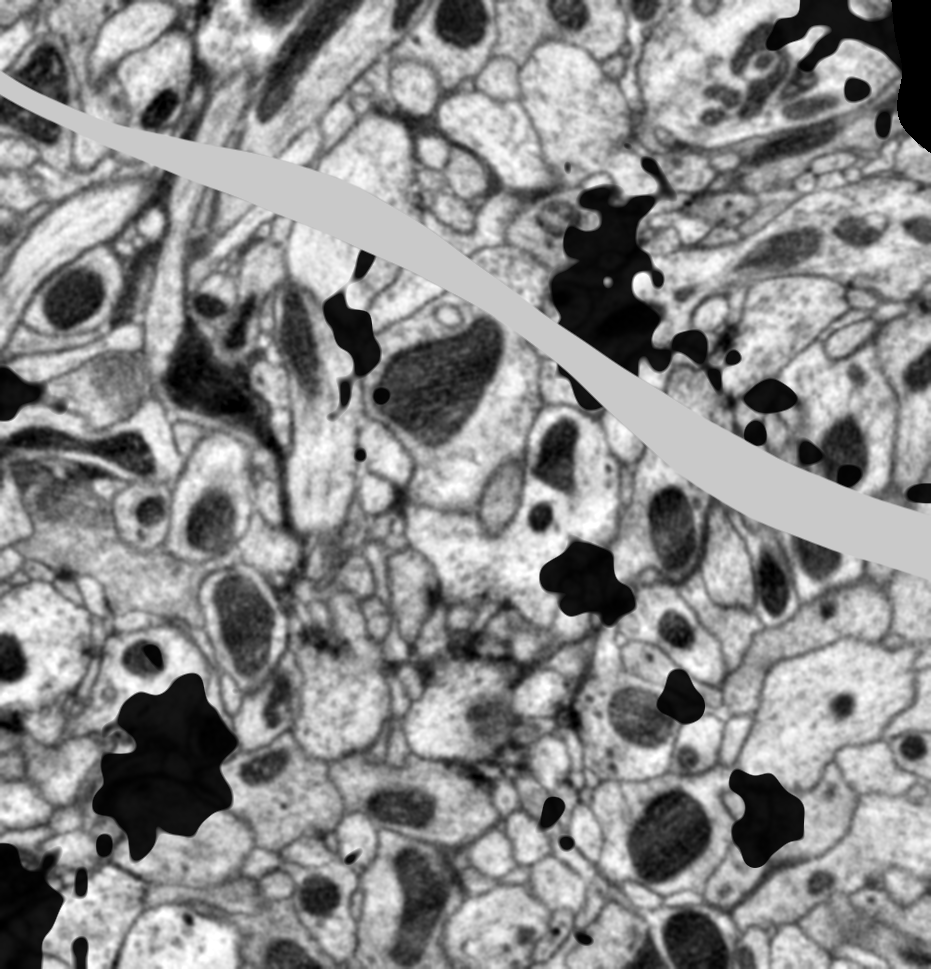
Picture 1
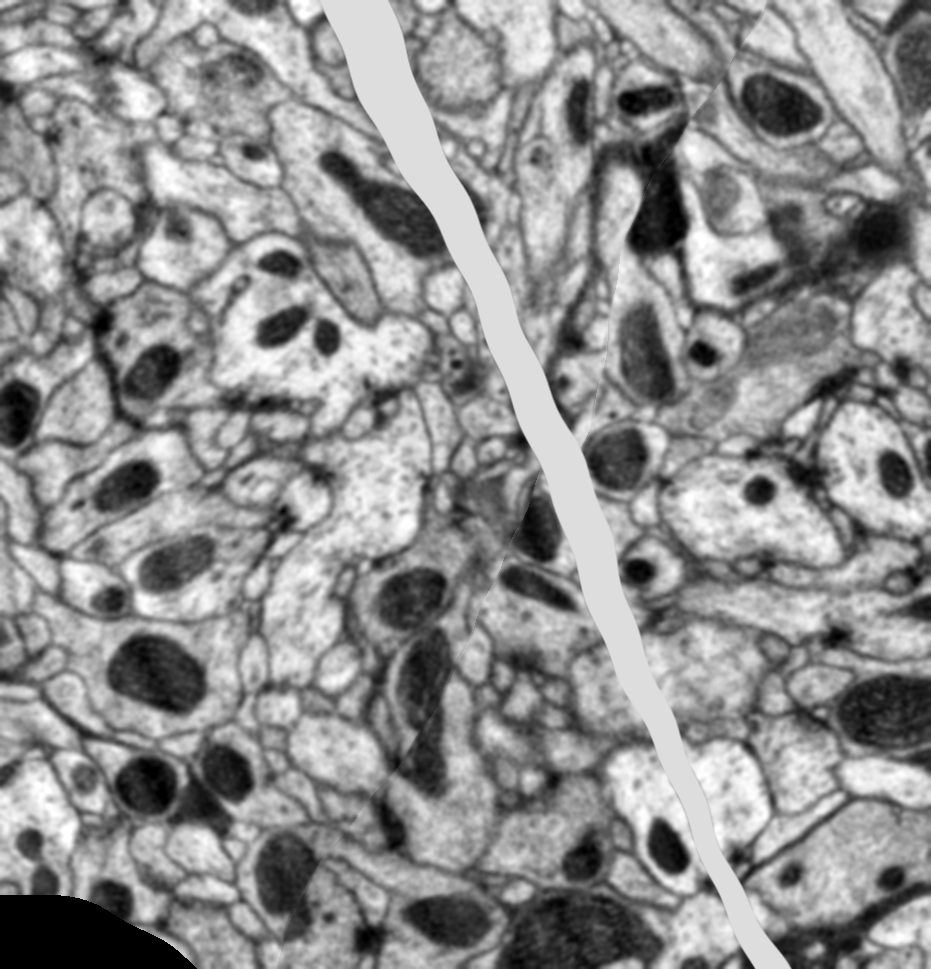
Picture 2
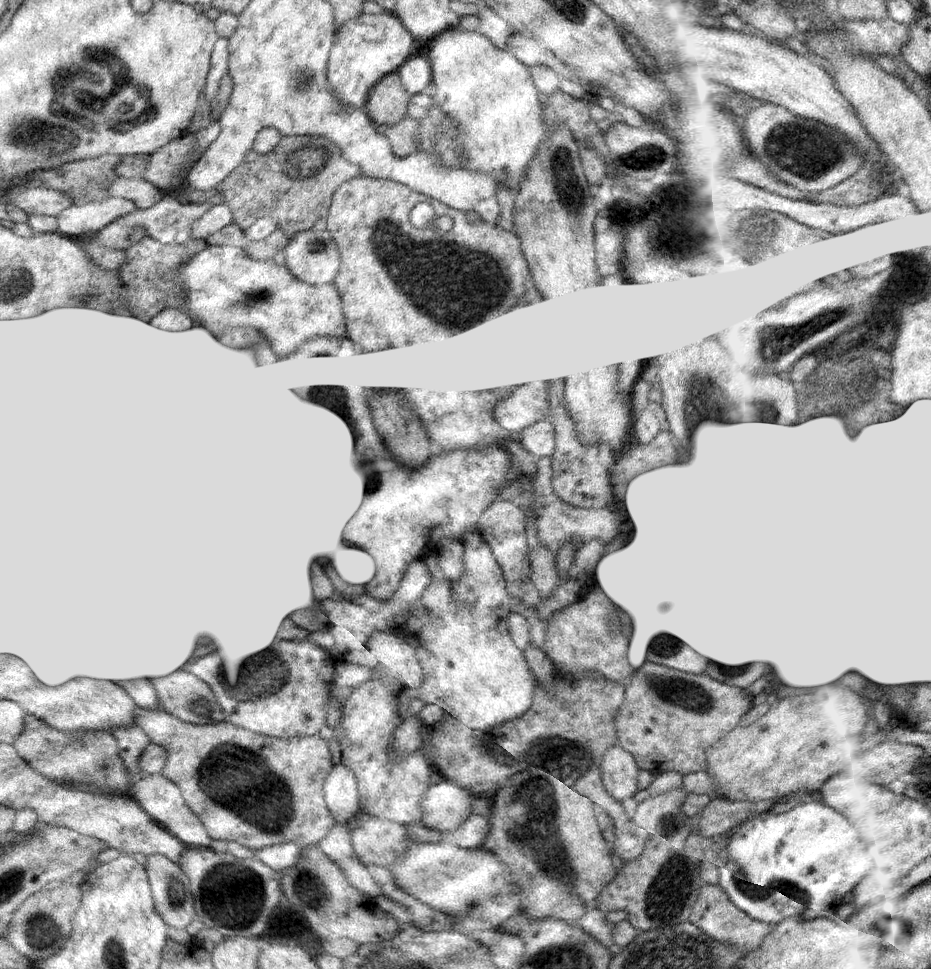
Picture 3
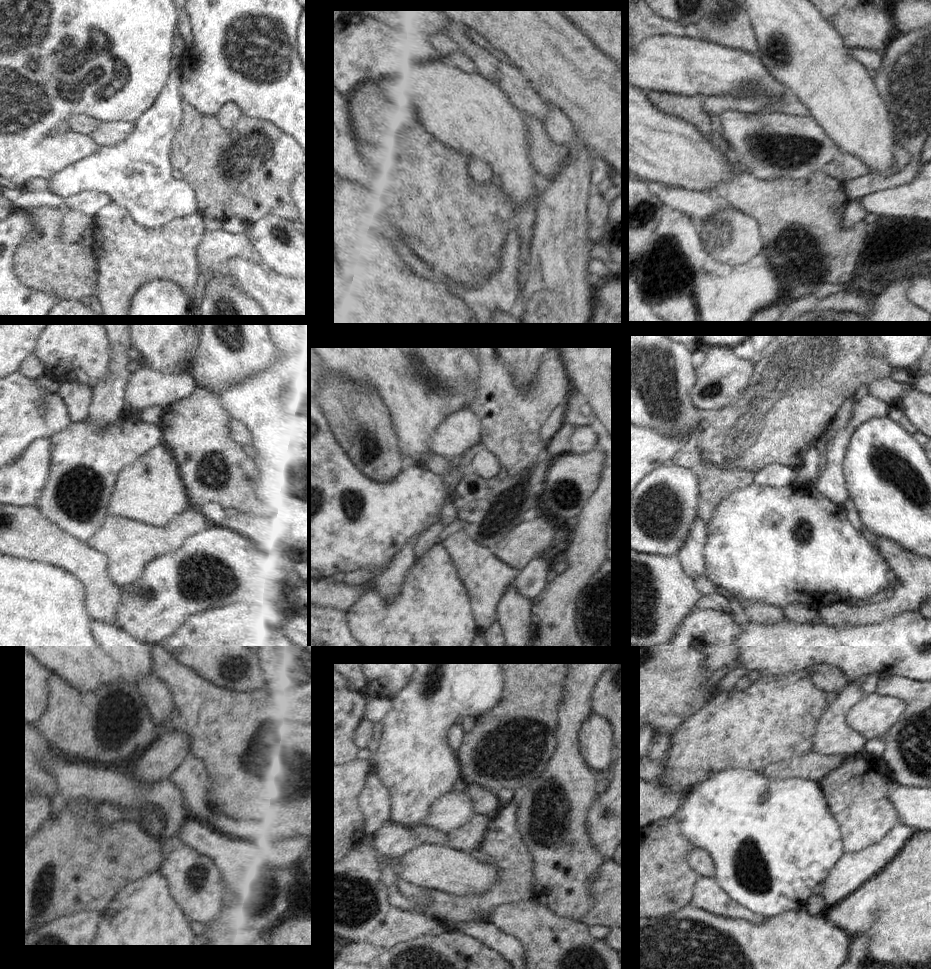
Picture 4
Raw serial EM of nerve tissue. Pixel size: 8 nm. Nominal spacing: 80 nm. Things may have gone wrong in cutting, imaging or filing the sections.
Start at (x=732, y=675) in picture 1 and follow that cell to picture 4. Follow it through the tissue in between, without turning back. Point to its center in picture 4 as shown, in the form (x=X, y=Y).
(x=23, y=531)

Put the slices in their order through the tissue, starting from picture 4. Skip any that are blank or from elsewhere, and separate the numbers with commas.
4, 2, 3, 1

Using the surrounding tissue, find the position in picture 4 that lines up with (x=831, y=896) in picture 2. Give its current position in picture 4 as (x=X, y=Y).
(x=917, y=928)

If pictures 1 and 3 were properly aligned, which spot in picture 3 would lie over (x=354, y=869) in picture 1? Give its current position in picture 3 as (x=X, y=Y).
(x=631, y=810)

